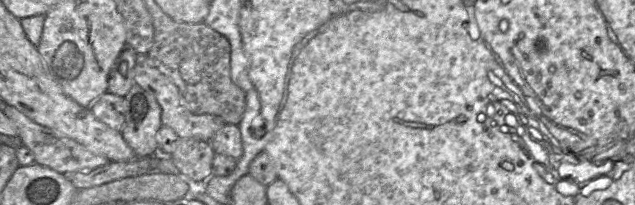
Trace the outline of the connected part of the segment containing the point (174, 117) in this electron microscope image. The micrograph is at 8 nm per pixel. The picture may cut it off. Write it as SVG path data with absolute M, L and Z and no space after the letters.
M136 54L134 83L154 95L161 107L162 124L175 131L179 138L193 137L205 141L211 141L215 134L226 125L226 122L217 115L197 115L191 112L186 106L178 87L166 75L153 66L147 54Z

